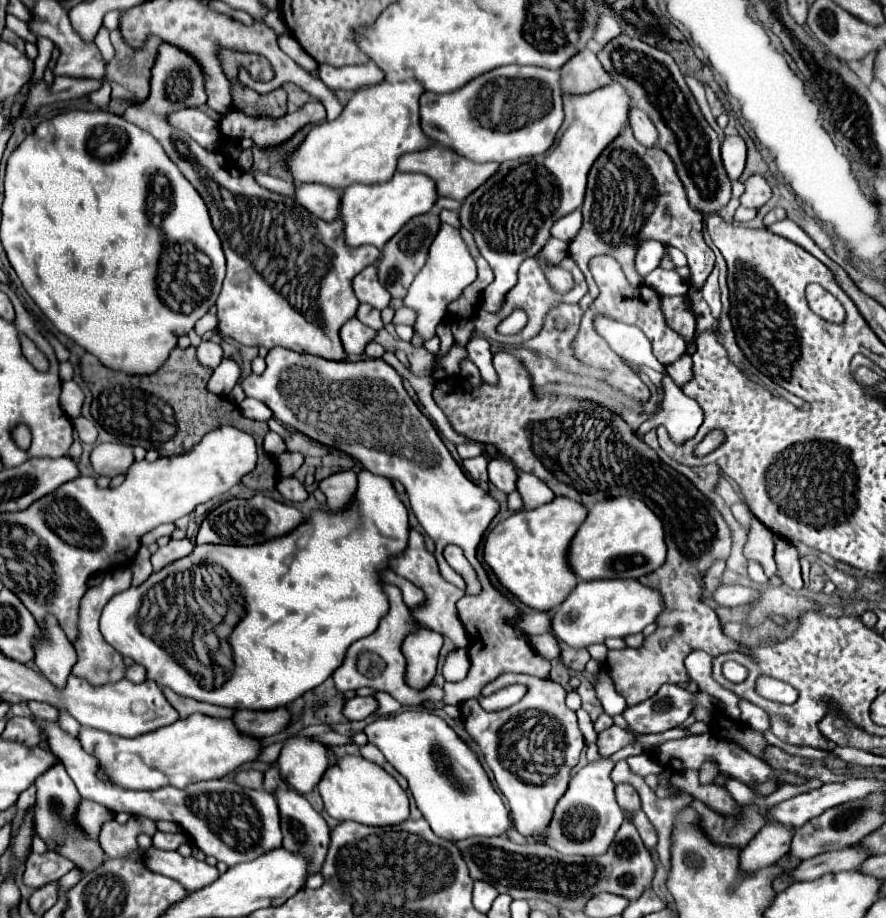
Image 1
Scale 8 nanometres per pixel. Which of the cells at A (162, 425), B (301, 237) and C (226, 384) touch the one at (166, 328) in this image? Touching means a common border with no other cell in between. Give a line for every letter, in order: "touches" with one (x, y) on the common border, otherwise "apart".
A: touches (127, 373)
B: touches (194, 189)
C: apart

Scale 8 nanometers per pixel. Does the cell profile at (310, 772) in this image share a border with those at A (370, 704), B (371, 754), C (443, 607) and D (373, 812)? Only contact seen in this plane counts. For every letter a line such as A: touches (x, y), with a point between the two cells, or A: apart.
A: apart
B: apart
C: apart
D: touches (322, 776)

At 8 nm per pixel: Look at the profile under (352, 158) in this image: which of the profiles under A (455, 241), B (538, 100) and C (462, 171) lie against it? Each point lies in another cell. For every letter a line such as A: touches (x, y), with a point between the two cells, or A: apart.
A: apart
B: touches (419, 121)
C: touches (412, 152)

